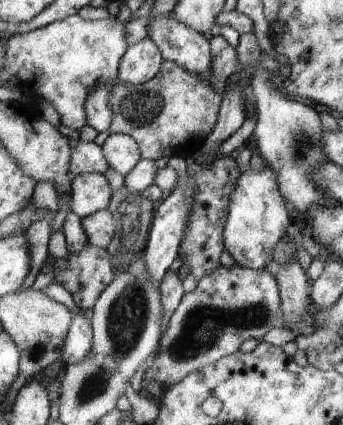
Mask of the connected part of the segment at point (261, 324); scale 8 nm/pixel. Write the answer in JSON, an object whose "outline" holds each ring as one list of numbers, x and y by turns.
{"outline":[[235,266,227,269,220,267,206,273,199,279,196,288,185,293,180,305,170,316,169,324,161,337,160,348,155,360,143,375,144,381,156,382,163,386,176,384,184,380,190,372,206,368,221,357,237,352,246,339,262,341,264,335,274,327,285,327,284,310,281,308,281,293,273,269,255,270]]}

